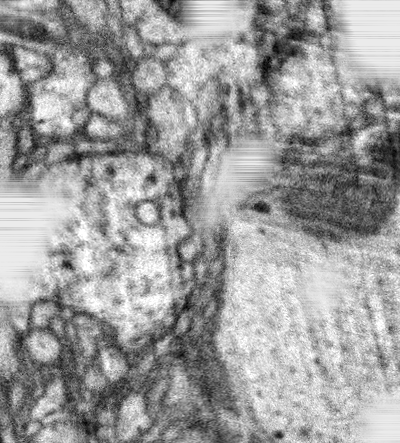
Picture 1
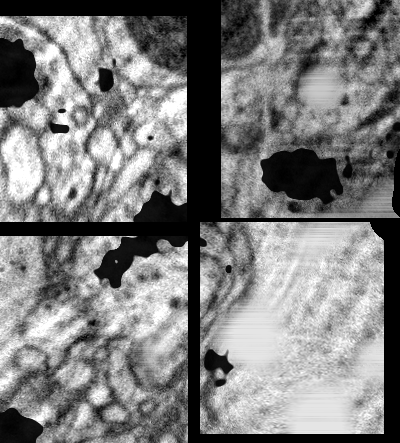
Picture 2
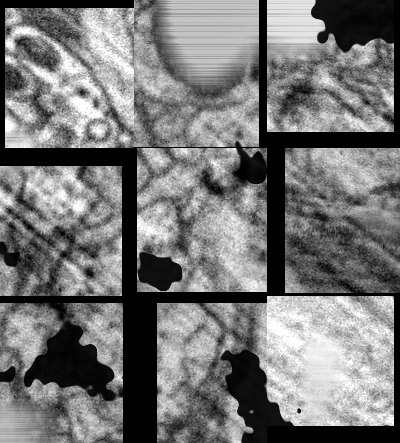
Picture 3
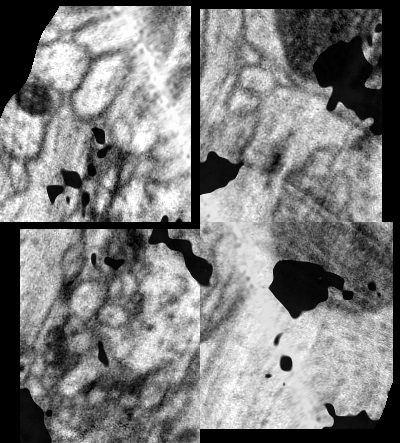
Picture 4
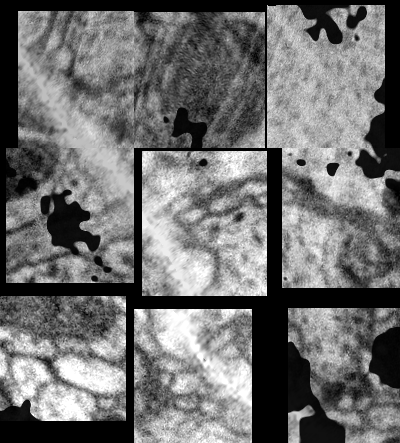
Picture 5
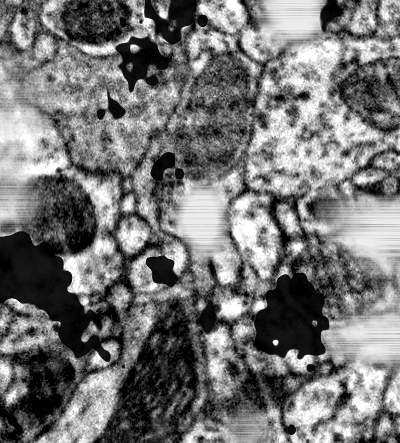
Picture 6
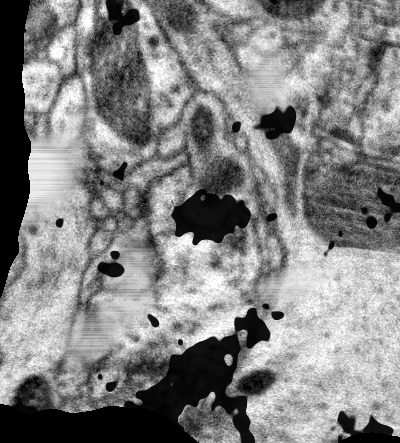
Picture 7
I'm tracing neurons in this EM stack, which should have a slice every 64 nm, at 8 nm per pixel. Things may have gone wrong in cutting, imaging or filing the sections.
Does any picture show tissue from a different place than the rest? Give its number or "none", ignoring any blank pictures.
6

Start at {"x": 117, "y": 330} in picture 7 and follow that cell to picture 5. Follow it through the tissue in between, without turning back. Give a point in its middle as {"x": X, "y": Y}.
{"x": 317, "y": 261}

